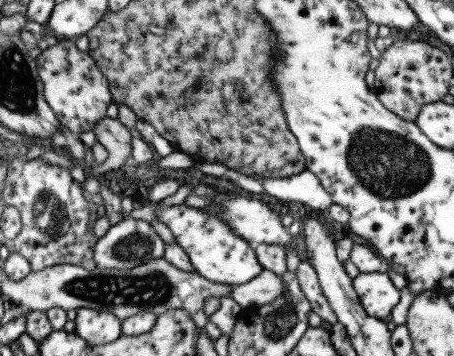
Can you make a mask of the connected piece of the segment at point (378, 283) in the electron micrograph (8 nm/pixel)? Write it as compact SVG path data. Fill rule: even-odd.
M384 270L362 273L351 279L362 310L370 317L387 320L392 307L398 303L398 290Z

